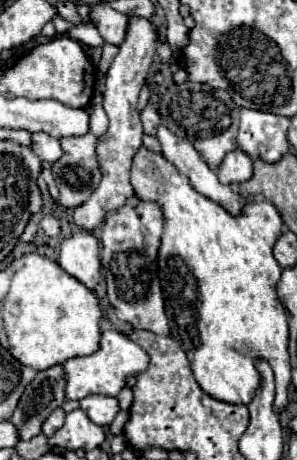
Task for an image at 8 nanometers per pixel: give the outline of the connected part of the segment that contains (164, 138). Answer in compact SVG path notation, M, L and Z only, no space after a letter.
M163 124L157 128L157 140L161 144L161 152L165 154L165 158L169 162L173 162L177 166L177 170L189 178L189 182L195 186L197 192L201 192L203 196L225 206L225 210L229 210L231 214L241 212L241 206L245 204L245 200L239 194L235 194L229 186L223 186L217 180L217 174L213 170L209 170L209 166L205 164L201 154L197 154L197 150L193 150L193 146L189 146L189 142L175 136Z

